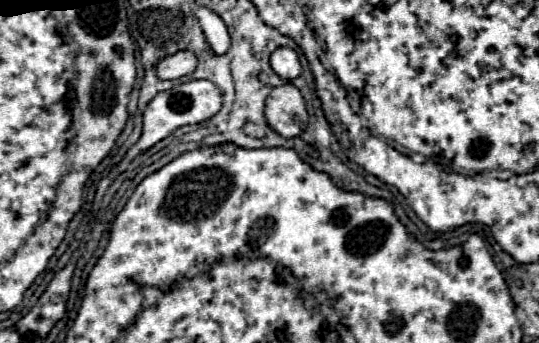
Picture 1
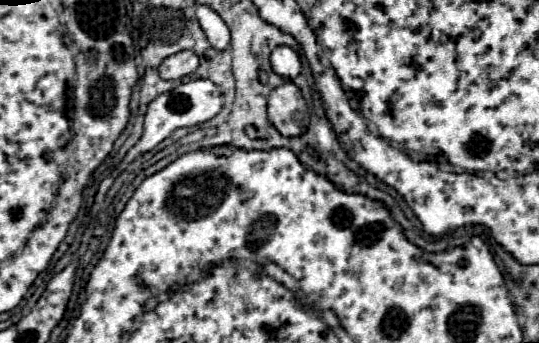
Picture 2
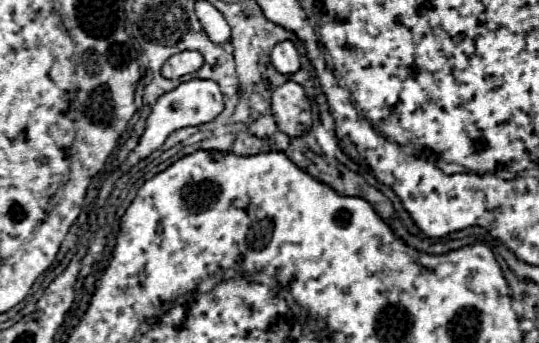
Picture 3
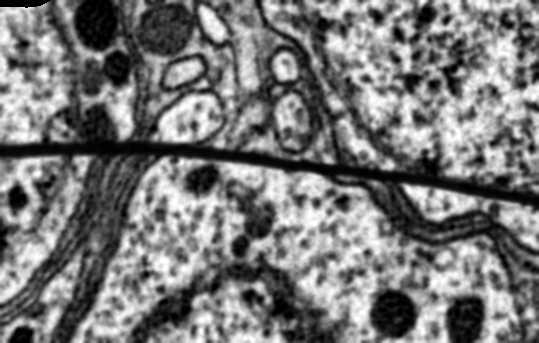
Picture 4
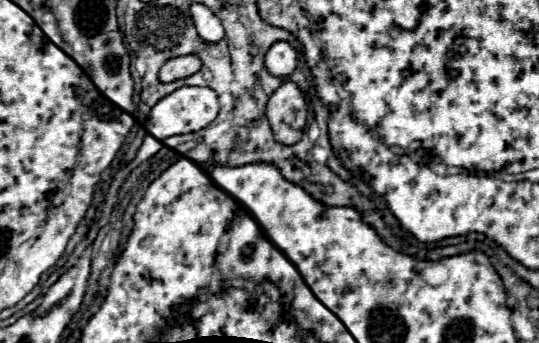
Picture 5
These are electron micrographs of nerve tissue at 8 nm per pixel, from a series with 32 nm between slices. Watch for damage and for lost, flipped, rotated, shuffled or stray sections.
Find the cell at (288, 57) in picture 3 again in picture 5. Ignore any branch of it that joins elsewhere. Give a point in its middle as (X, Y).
(281, 60)

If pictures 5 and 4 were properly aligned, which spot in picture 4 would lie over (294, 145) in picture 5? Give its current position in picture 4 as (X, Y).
(301, 151)

